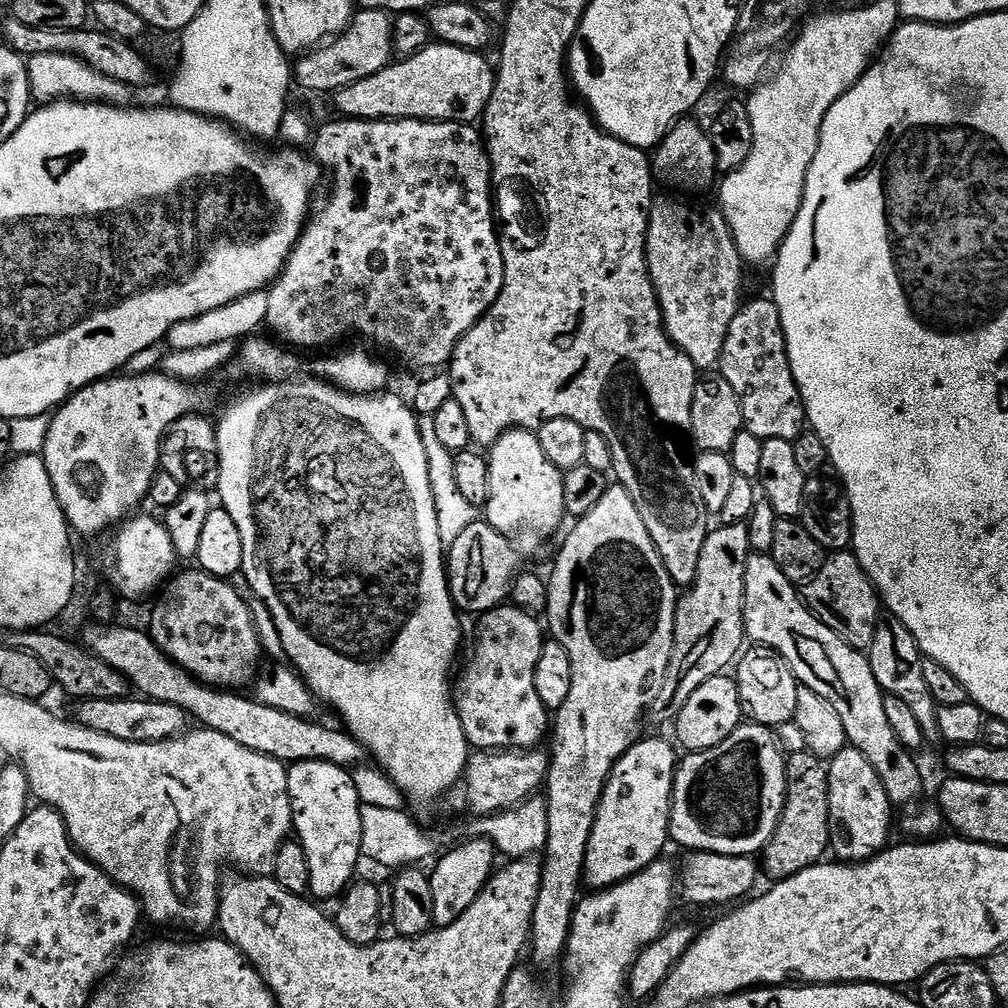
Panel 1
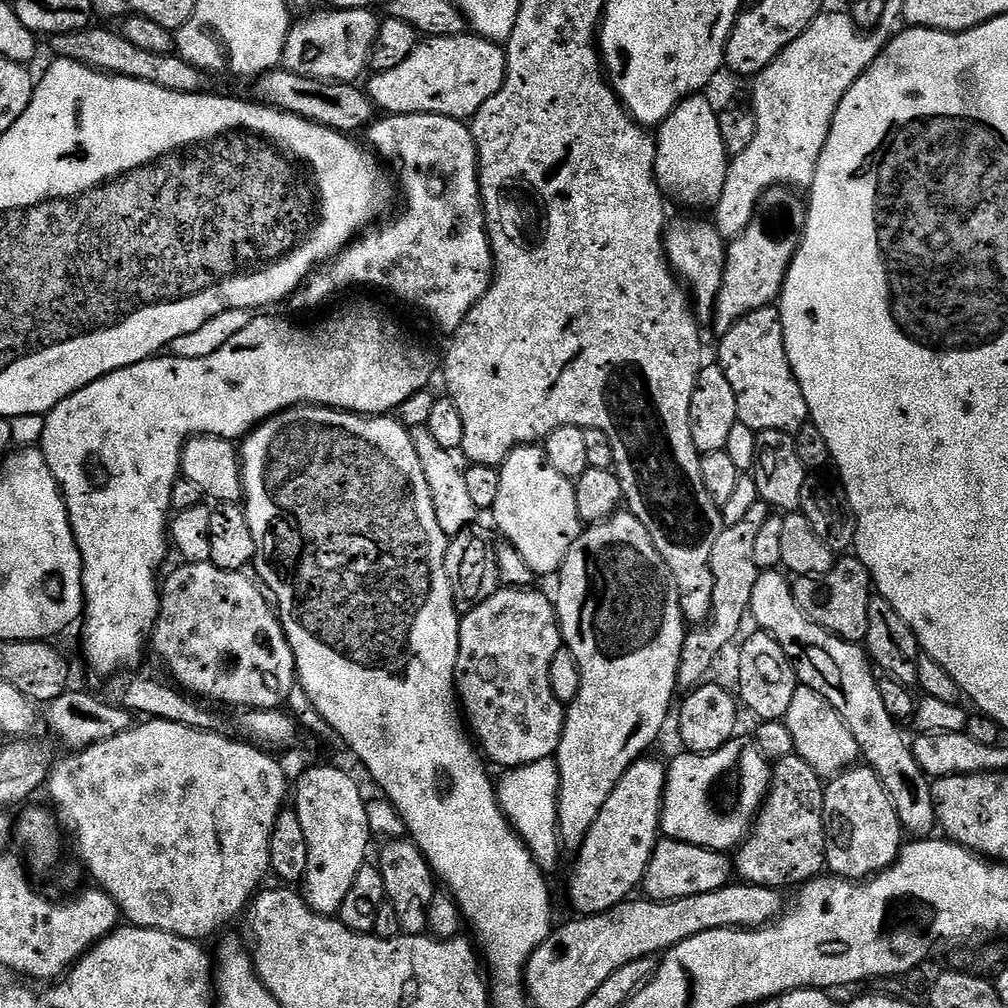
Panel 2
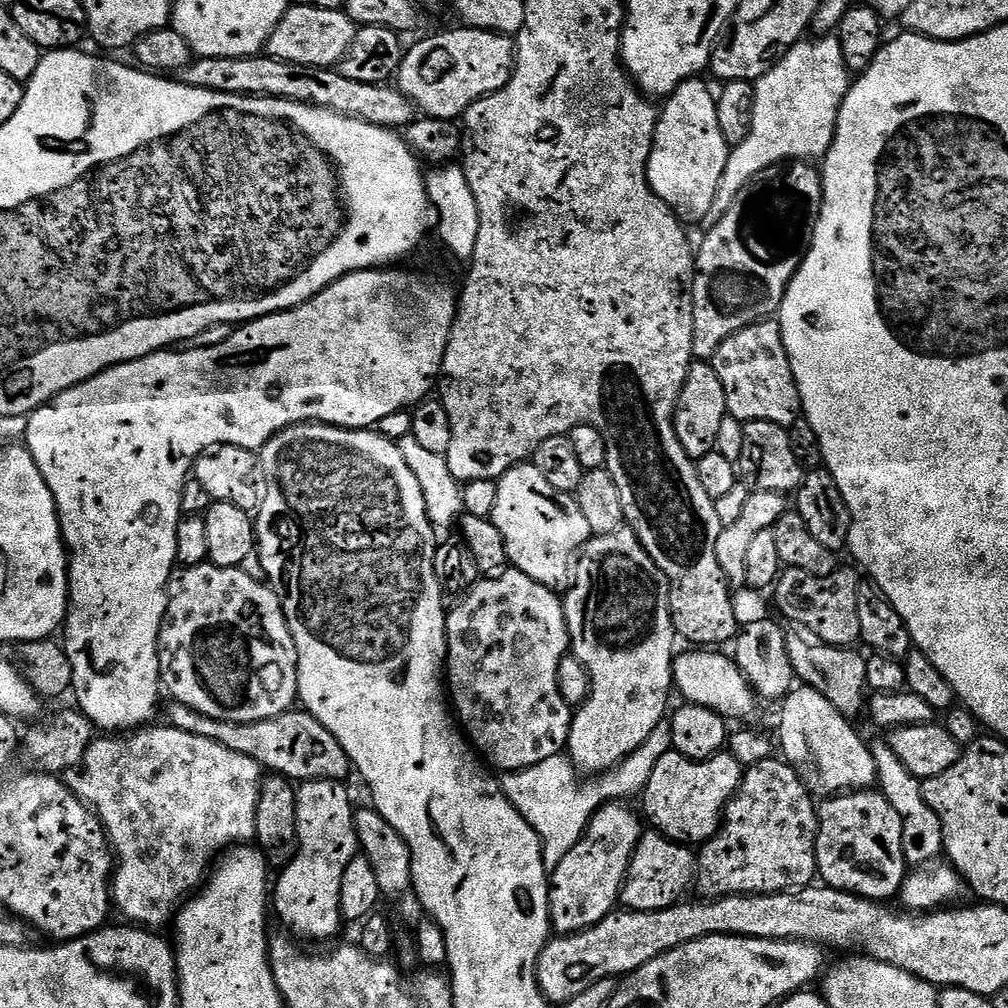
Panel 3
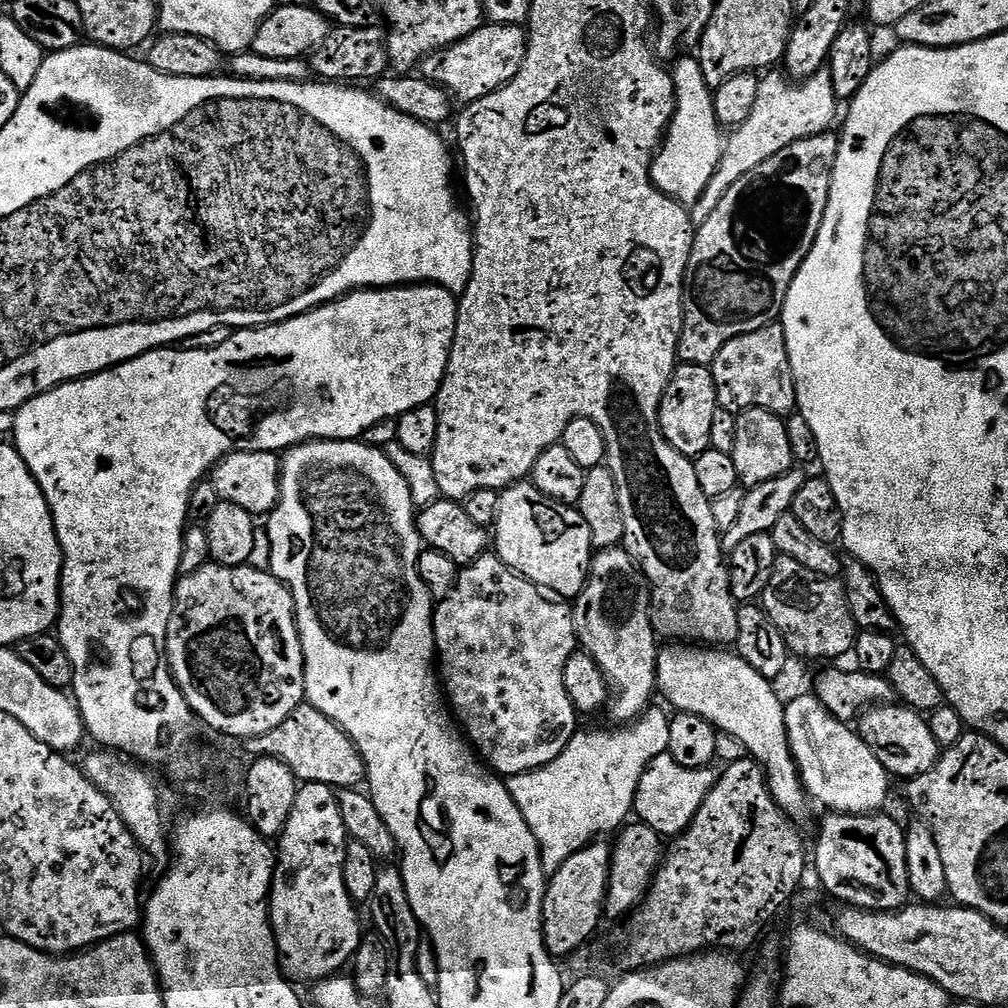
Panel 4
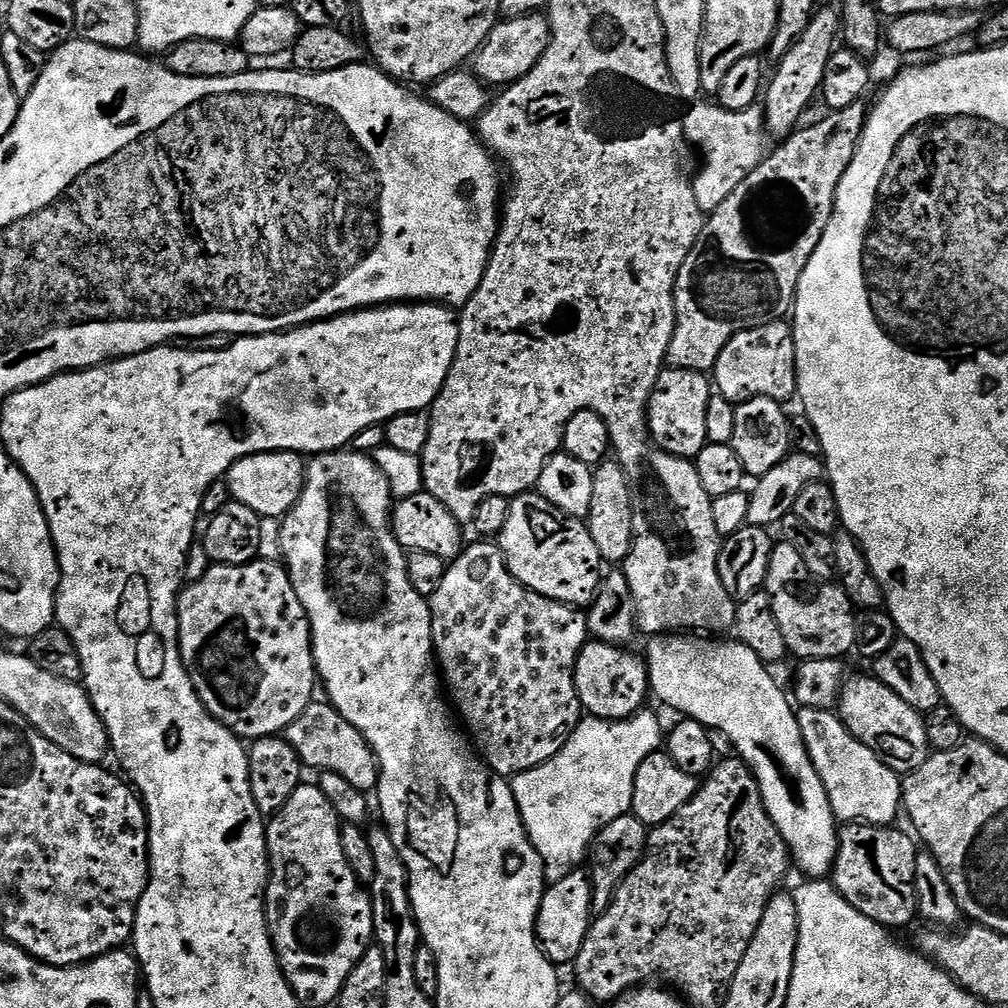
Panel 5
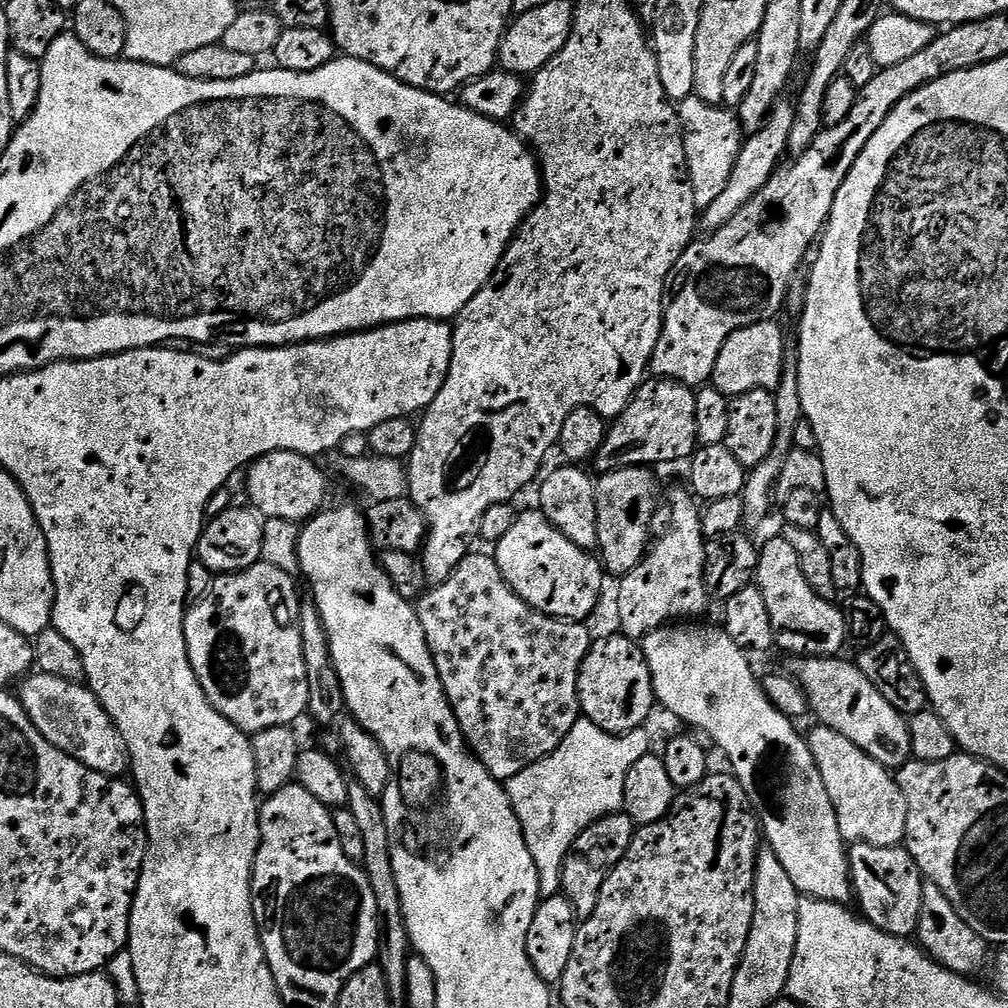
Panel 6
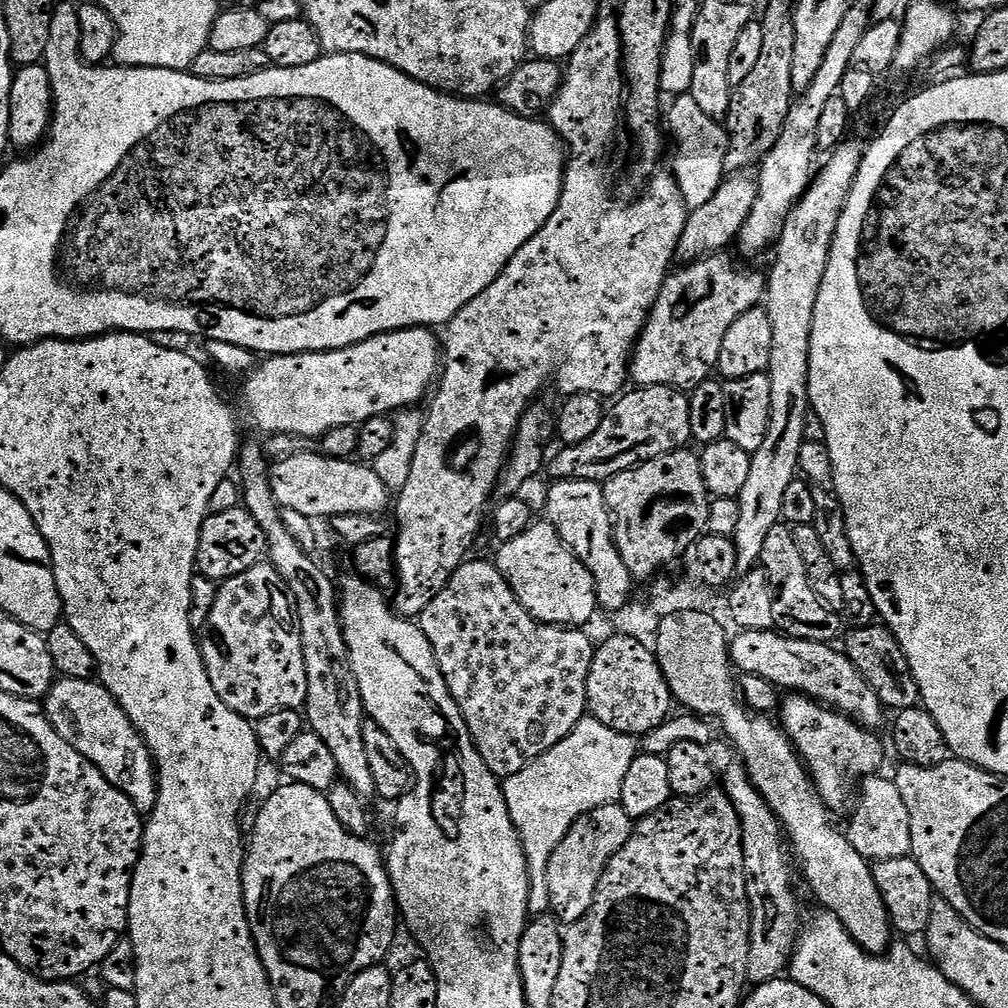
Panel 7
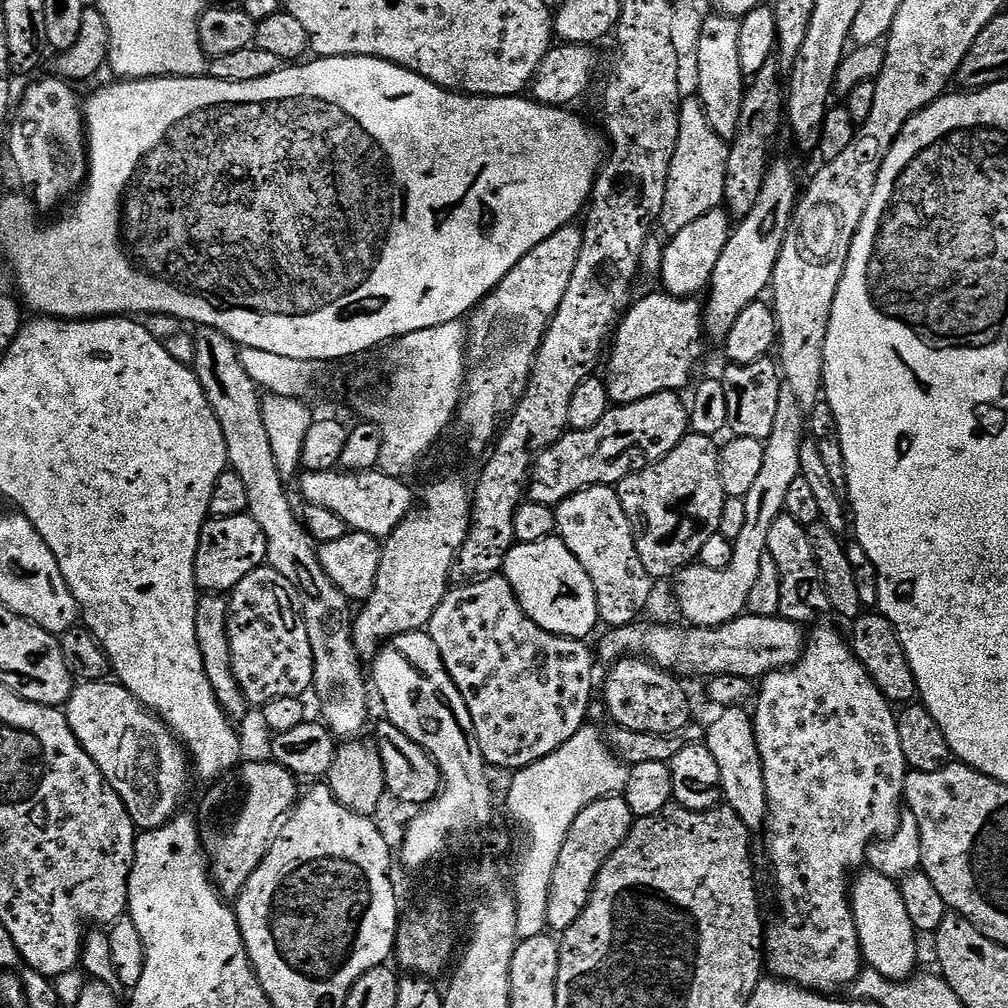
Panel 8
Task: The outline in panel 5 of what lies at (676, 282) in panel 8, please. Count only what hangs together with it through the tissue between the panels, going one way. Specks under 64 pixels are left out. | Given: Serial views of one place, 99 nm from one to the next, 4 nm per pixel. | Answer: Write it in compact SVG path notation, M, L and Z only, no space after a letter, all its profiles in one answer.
M821 7L812 16L810 26L802 30L798 42L786 50L782 59L775 61L776 73L771 73L766 87L762 92L762 107L764 110L764 127L767 135L787 138L797 131L804 111L812 104L812 99L821 95L826 64L832 53L838 48L838 41L842 36L842 16L832 8Z

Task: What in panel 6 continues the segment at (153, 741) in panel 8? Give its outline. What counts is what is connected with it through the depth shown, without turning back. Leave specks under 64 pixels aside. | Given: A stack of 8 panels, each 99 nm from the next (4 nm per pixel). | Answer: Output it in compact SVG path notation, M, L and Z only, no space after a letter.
M32 674L19 688L18 699L30 722L34 722L46 742L58 746L58 750L70 754L75 760L82 762L90 770L101 772L103 776L120 778L129 771L128 747L124 745L110 714L106 714L98 698L83 683L75 684L62 678Z

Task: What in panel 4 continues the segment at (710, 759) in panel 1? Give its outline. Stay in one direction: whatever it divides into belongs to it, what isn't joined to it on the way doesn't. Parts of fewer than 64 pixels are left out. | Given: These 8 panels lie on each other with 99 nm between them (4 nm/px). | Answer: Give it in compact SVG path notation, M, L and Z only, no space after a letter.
M667 754L654 758L646 766L636 791L635 815L639 823L653 828L661 838L675 838L686 831L698 814L702 802L716 785L717 773L711 767L687 768L678 766Z

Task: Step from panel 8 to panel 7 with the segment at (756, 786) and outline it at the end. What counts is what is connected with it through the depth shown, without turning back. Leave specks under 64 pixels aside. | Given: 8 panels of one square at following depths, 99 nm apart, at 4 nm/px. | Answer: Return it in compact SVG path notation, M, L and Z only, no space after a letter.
M735 763L725 772L723 769L722 787L734 810L738 810L742 826L746 894L752 911L748 984L755 986L777 979L783 973L780 971L789 967L792 953L796 950L796 941L802 931L802 920L800 924L800 904L796 901L795 890L792 889L792 872L788 869L786 833L766 798L762 798L762 794L752 784L748 769L743 763Z

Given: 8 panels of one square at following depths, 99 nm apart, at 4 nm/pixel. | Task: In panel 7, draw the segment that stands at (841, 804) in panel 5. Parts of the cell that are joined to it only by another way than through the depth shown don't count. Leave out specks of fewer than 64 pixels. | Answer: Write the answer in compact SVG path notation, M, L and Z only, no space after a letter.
M877 774L863 781L859 789L861 800L857 802L852 821L846 827L850 846L854 846L854 850L858 850L858 854L862 854L869 862L902 858L912 850L910 814L906 810L906 802L902 802L902 794L898 794L895 779L883 780L882 777Z

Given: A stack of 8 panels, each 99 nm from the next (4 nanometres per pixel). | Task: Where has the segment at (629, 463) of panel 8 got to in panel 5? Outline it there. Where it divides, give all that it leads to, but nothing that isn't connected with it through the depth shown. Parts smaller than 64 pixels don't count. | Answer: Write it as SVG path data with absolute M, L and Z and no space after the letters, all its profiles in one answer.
M665 367L648 399L648 432L652 443L670 454L695 458L708 442L706 438L706 406L714 395L709 377L702 372Z

